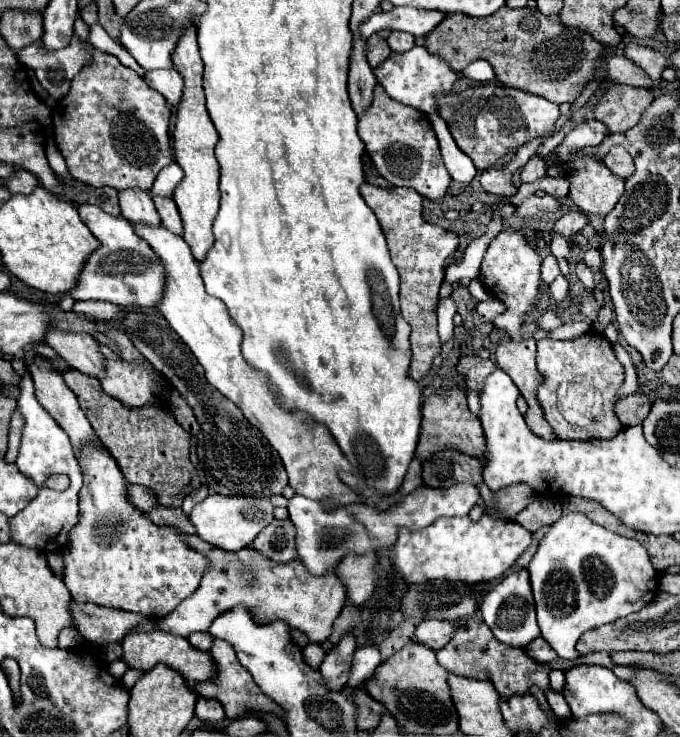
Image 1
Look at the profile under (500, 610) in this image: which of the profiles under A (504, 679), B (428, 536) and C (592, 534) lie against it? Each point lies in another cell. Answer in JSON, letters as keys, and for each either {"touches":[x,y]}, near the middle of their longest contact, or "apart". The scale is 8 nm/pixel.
{"A":{"touches":[496,638]},"B":{"touches":[500,578]},"C":{"touches":[533,601]}}

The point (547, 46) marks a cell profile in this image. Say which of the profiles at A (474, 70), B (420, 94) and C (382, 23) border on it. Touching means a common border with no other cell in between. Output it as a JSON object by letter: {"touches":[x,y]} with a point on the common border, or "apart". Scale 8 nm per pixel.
{"A":{"touches":[486,60]},"B":{"touches":[441,58]},"C":{"touches":[435,26]}}

